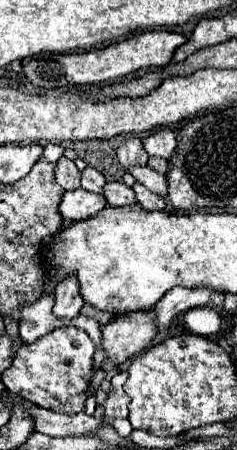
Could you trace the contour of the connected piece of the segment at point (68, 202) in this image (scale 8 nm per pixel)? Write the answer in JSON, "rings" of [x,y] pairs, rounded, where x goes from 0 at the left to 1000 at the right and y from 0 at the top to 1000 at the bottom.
{"rings":[[[333,416],[316,424],[274,424],[249,469],[283,491],[342,491],[367,482],[401,482],[443,460],[451,460],[451,447],[435,433],[409,433]]]}

